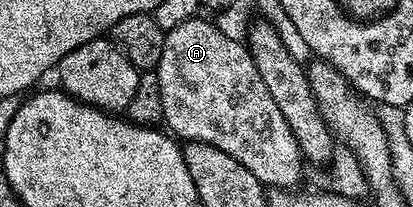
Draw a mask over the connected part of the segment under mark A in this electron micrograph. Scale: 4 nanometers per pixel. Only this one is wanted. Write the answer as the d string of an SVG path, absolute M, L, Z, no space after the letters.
M192 17L189 21L180 21L165 32L162 59L158 59L154 72L158 79L158 91L161 92L163 124L168 124L167 128L177 138L184 137L185 142L210 143L218 147L218 151L234 155L234 159L238 159L238 163L242 163L242 167L246 167L246 171L250 171L266 187L288 191L299 186L296 184L300 181L302 164L300 148L286 119L282 119L282 111L278 111L278 103L274 103L270 91L266 91L266 83L262 83L262 75L258 75L258 67L254 67L254 59L248 54L244 41L222 35L211 20Z

